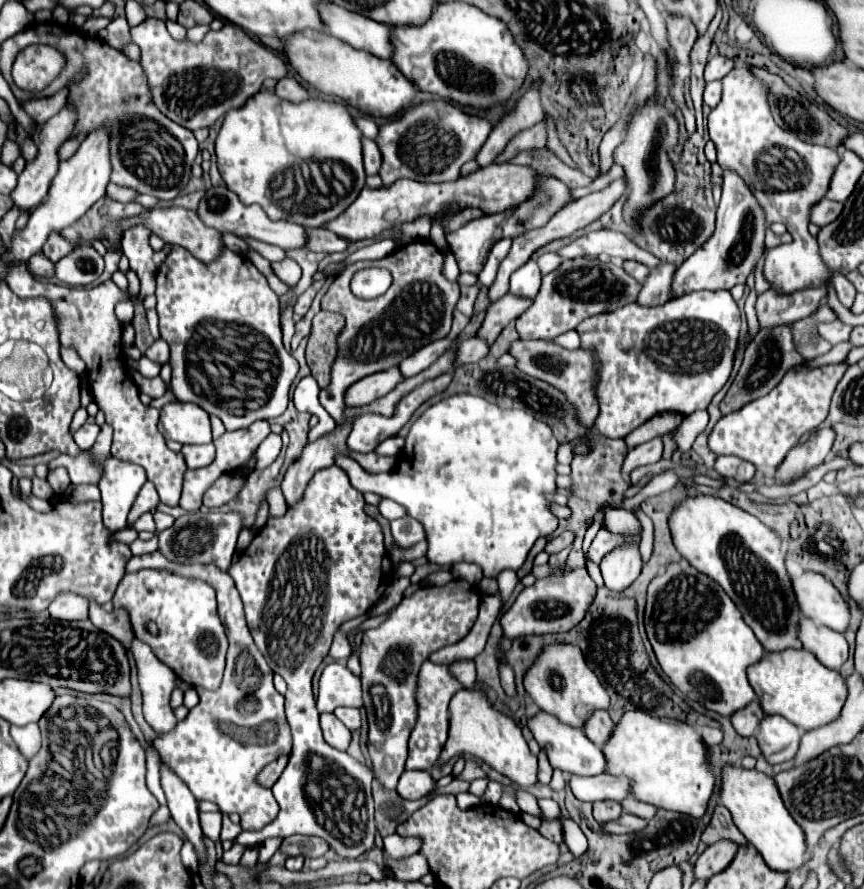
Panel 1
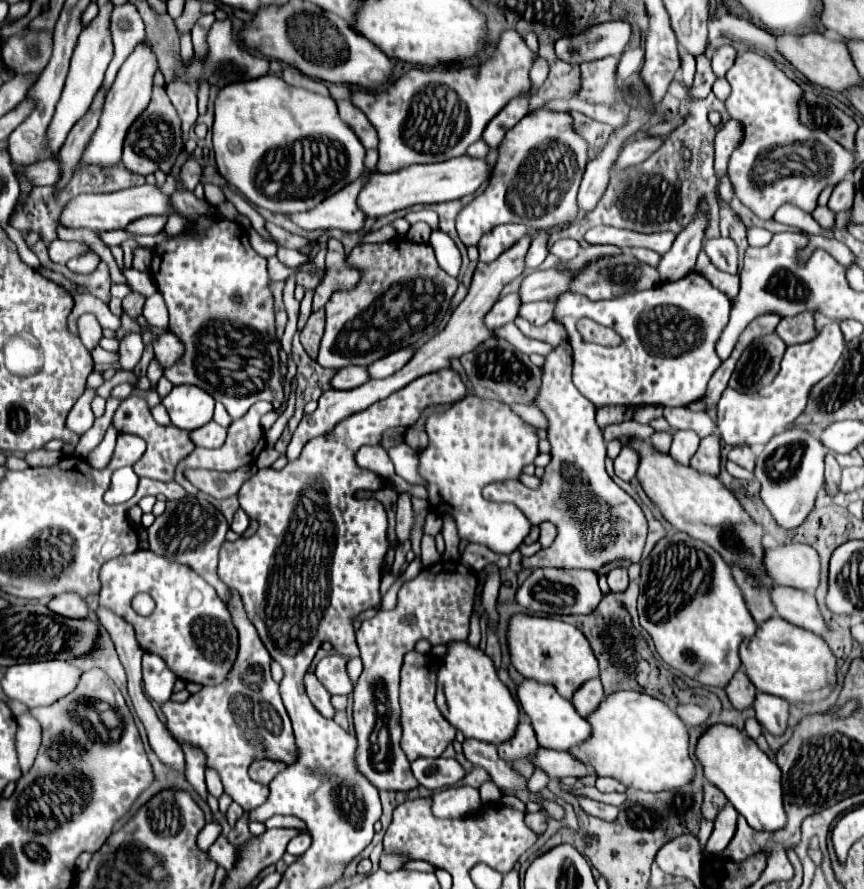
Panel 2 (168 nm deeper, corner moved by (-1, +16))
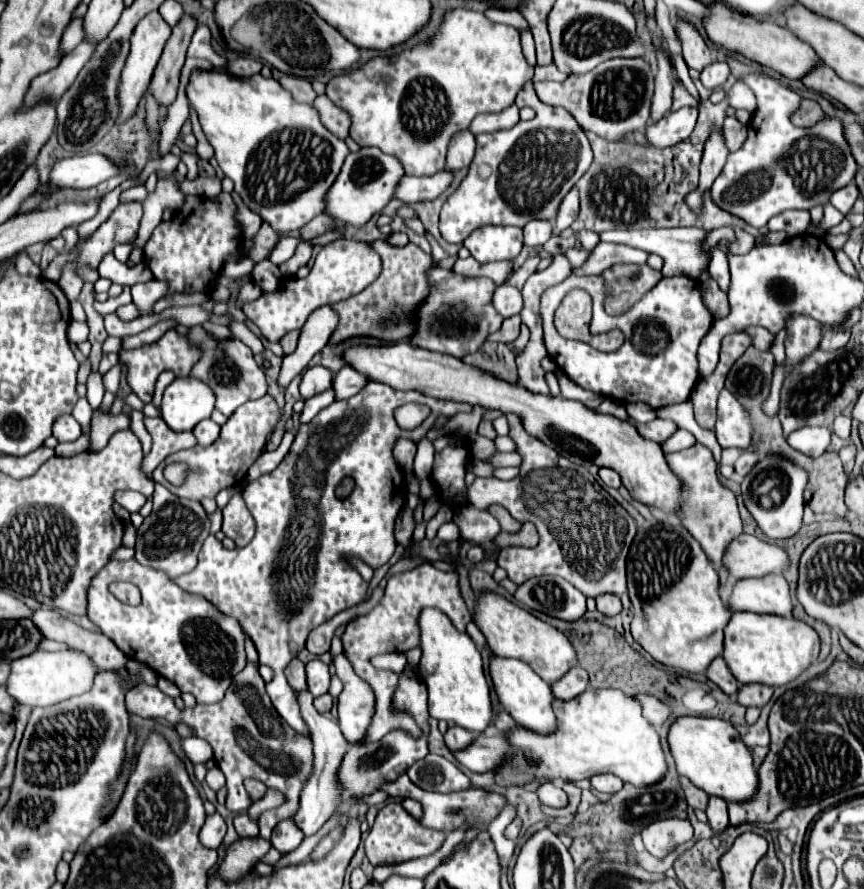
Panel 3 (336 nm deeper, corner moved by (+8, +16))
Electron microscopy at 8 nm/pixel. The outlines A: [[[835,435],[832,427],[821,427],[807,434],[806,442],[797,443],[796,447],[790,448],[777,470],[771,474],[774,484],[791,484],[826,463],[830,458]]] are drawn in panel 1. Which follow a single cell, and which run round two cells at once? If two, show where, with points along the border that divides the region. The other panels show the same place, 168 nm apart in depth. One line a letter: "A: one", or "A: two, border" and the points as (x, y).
A: one

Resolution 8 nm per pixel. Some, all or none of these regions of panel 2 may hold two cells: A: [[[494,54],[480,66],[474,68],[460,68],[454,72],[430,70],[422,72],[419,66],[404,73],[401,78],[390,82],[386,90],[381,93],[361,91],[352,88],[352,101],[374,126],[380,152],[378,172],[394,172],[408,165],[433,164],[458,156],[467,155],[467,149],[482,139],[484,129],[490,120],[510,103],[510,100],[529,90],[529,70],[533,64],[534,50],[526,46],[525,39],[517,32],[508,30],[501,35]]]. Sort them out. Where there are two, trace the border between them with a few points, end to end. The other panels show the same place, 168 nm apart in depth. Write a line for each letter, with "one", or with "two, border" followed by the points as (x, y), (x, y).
A: one

